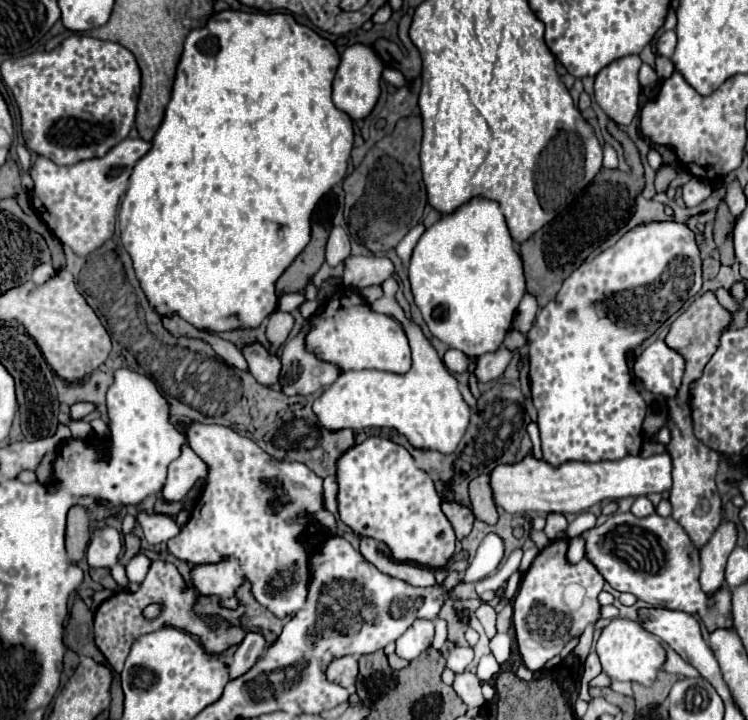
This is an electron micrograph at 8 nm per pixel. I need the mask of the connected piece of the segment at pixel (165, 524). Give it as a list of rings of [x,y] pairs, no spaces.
[[[139,513],[137,521],[139,521],[139,525],[141,525],[143,533],[145,533],[145,539],[151,545],[165,543],[165,541],[169,541],[171,537],[175,537],[179,533],[179,525],[169,515]]]

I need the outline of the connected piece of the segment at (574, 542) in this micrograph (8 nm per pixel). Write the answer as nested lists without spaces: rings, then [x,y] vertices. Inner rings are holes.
[[[579,537],[569,539],[567,559],[569,559],[569,563],[577,563],[577,561],[583,559],[583,539],[579,539]]]

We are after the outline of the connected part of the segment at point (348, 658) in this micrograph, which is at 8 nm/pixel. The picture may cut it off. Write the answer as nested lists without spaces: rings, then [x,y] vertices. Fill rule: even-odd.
[[[345,655],[341,659],[333,659],[333,663],[329,663],[325,675],[331,683],[351,687],[357,679],[357,657],[355,655]]]

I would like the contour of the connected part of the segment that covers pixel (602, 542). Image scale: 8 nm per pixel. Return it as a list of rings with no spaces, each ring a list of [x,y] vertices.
[[[613,513],[603,525],[595,525],[593,529],[583,531],[581,537],[585,539],[585,559],[589,559],[597,567],[597,571],[613,589],[621,593],[633,593],[637,599],[649,605],[669,603],[669,609],[697,615],[703,619],[709,631],[717,627],[731,627],[731,593],[723,587],[723,623],[719,623],[721,609],[701,591],[699,585],[699,551],[673,517],[661,517],[653,513],[649,517],[639,519],[633,513]]]

